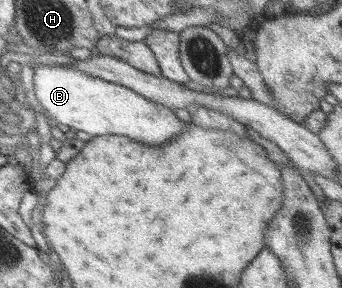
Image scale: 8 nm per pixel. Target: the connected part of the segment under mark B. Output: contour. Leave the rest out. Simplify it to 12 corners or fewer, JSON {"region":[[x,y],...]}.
{"region":[[34,68],[31,100],[93,137],[161,145],[184,122],[119,84]]}

